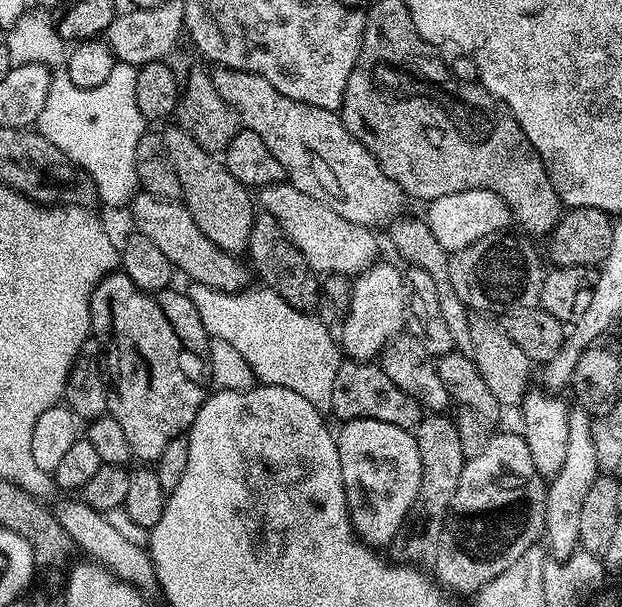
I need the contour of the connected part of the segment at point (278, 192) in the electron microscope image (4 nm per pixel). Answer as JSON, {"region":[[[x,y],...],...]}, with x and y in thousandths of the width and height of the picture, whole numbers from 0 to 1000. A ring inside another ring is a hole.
{"region":[[[461,298],[424,306],[416,313],[415,334],[423,349],[447,361],[461,390],[479,405],[510,451],[551,450],[563,456],[584,450],[609,425],[606,386],[600,379],[553,361]]]}

